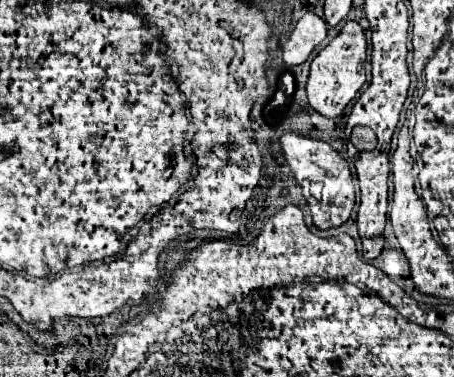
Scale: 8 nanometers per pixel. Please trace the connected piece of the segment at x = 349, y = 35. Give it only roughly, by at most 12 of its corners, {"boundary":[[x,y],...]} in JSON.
{"boundary":[[355,21],[311,61],[309,105],[339,117],[365,83]]}

